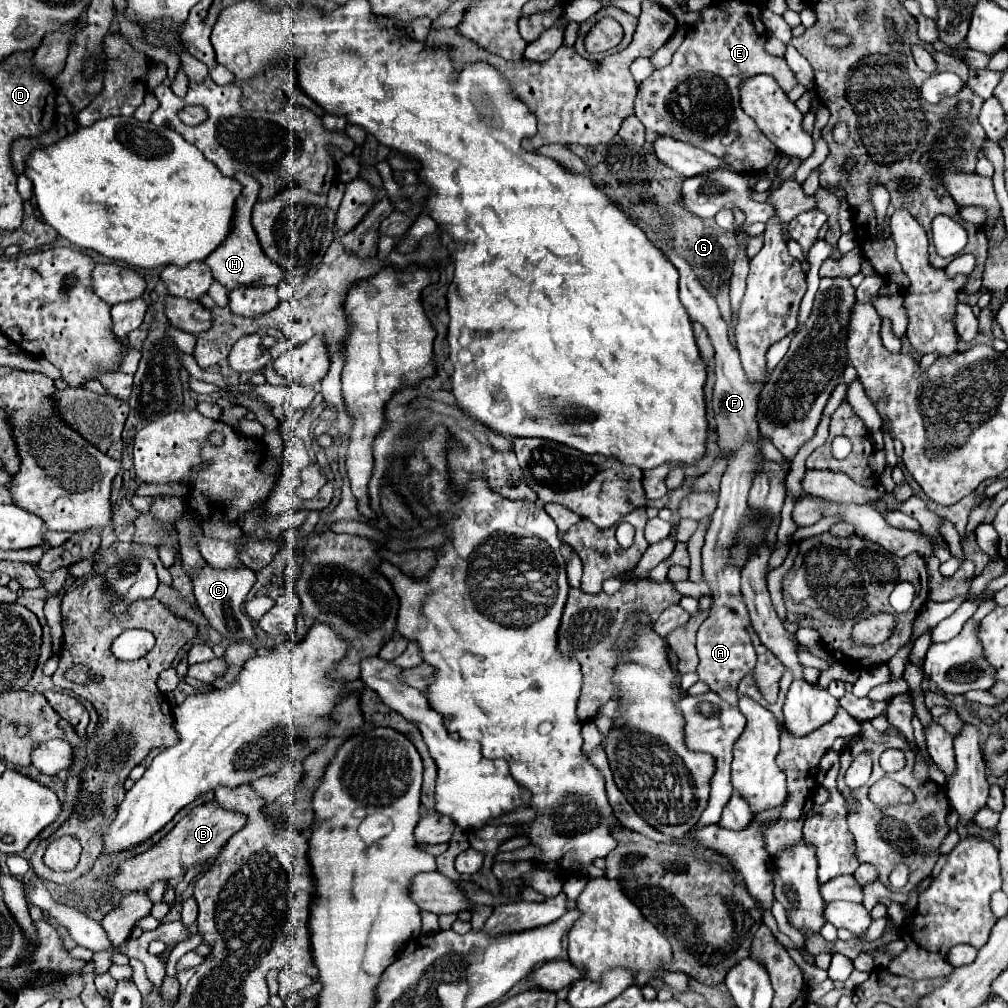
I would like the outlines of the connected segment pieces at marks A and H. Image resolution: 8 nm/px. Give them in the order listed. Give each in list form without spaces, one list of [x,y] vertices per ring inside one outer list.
[[[744,446],[728,464],[720,482],[720,504],[712,514],[712,524],[706,532],[706,542],[702,546],[702,570],[704,580],[708,582],[712,592],[712,606],[708,618],[698,628],[698,676],[710,686],[712,692],[716,692],[730,706],[738,706],[738,682],[756,666],[756,652],[748,632],[748,626],[752,626],[752,622],[744,604],[744,596],[740,592],[740,568],[730,564],[730,552],[738,542],[738,532],[742,530],[744,512],[748,508],[746,498],[752,486],[754,456],[756,448]]]
[[[240,174],[240,184],[242,184],[242,192],[236,198],[236,206],[234,206],[234,218],[232,218],[232,230],[226,236],[226,240],[204,260],[204,264],[212,270],[214,280],[218,280],[226,290],[234,290],[240,286],[258,286],[262,282],[262,278],[268,276],[268,284],[270,286],[278,286],[284,276],[280,266],[276,266],[272,260],[266,258],[266,254],[262,252],[256,232],[250,224],[250,214],[252,214],[252,206],[258,198],[258,182],[248,176],[248,174]]]

